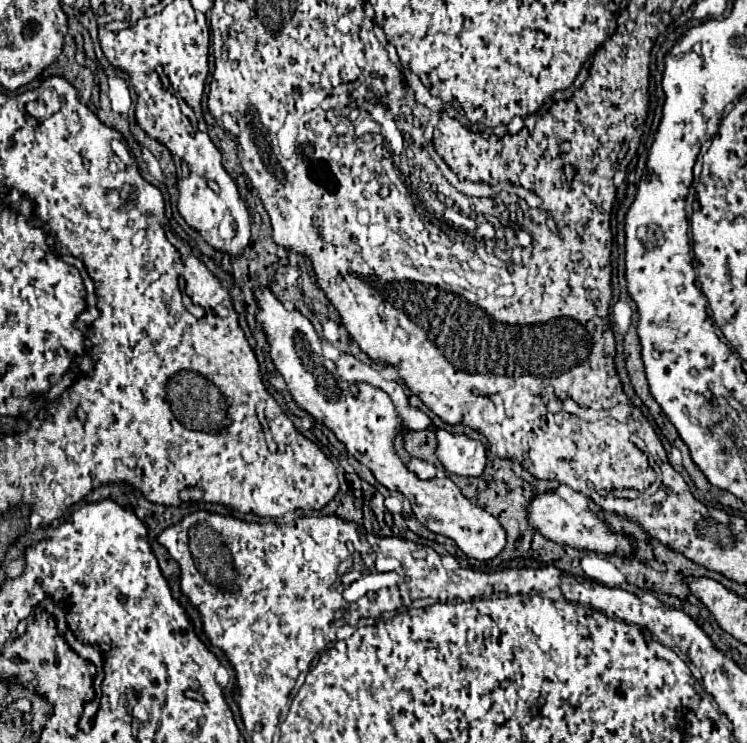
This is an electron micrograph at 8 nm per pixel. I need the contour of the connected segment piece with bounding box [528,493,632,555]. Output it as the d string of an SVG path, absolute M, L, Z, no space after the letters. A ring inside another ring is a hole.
M544 493L544 495L536 495L534 501L528 507L528 519L530 523L548 539L556 541L556 543L564 543L564 545L572 545L578 549L588 549L588 551L598 551L598 553L616 553L616 555L624 555L630 549L630 539L624 535L616 535L610 533L606 529L606 525L588 509L582 513L572 511L572 507L560 499L556 493Z

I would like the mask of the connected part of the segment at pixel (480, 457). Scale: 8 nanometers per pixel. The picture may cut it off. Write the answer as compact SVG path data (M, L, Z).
M448 431L436 433L436 455L448 473L478 477L486 467L486 447L466 435L452 435Z

